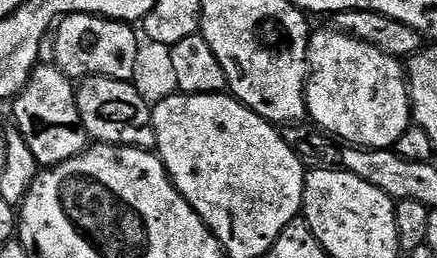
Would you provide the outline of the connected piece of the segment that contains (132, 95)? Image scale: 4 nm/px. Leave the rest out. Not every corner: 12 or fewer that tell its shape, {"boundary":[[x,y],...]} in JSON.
{"boundary":[[85,77],[77,107],[100,145],[155,149],[152,106],[131,81]]}

